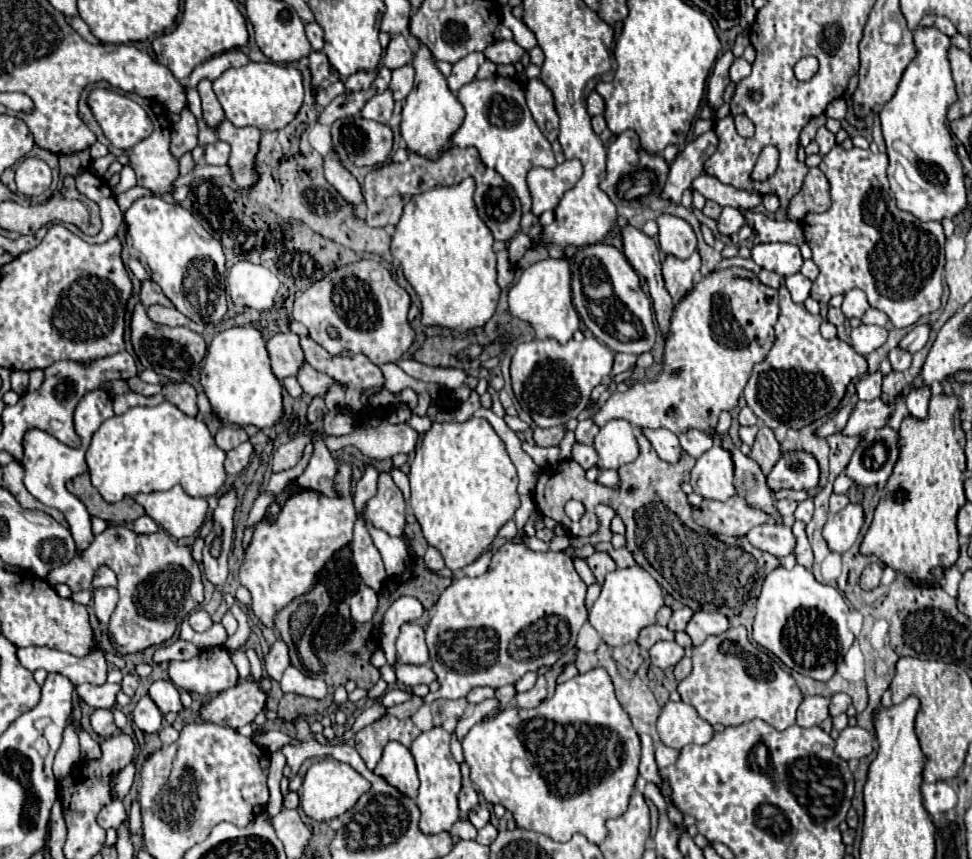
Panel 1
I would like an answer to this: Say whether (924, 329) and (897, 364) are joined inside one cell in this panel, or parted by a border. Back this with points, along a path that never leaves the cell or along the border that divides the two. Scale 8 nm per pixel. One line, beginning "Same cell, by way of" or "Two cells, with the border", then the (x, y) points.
Two cells, with the border (898, 347), (903, 348), (904, 350), (908, 350), (908, 352), (911, 352), (913, 355)

